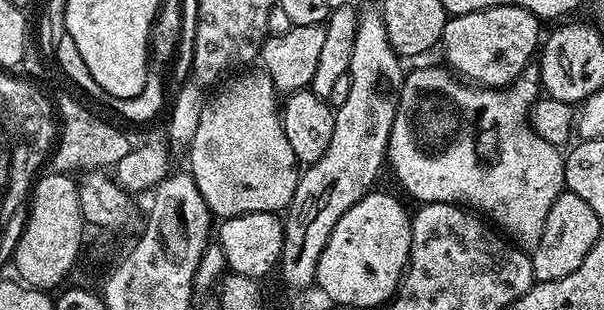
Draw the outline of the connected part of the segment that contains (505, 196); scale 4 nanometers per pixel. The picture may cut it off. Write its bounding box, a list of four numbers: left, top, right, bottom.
[387,65,565,249]

